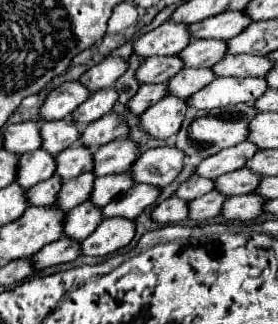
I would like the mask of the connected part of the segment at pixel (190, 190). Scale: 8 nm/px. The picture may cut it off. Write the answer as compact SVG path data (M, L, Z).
M191 175L187 181L183 181L179 185L179 189L175 191L175 197L183 199L183 201L191 201L191 199L197 199L199 195L205 195L211 189L213 189L213 181L211 179L205 179L205 177L199 177L199 175Z

